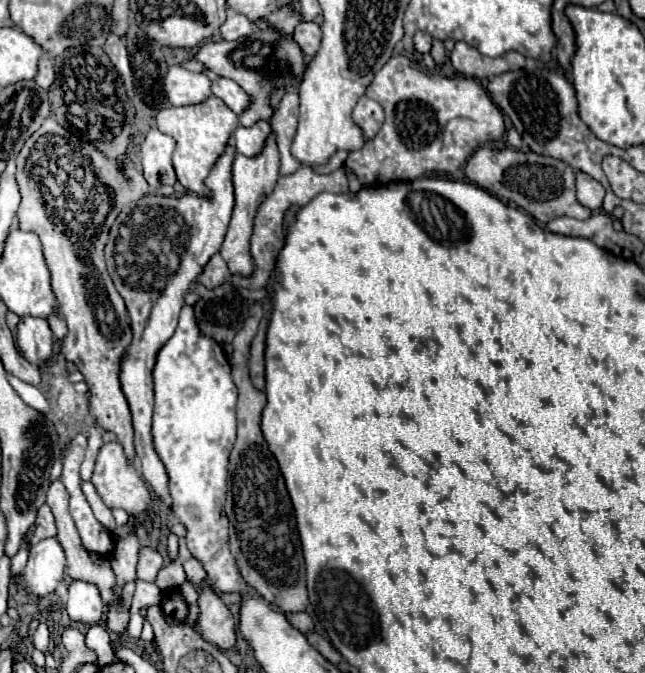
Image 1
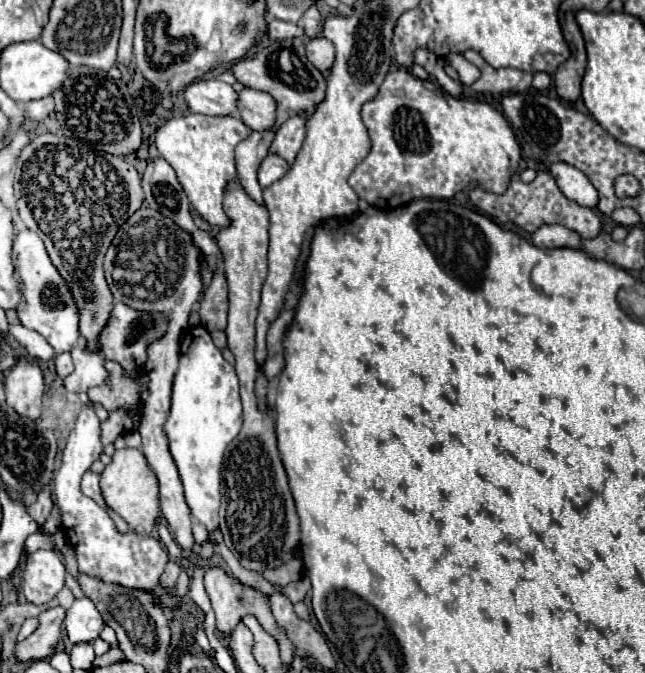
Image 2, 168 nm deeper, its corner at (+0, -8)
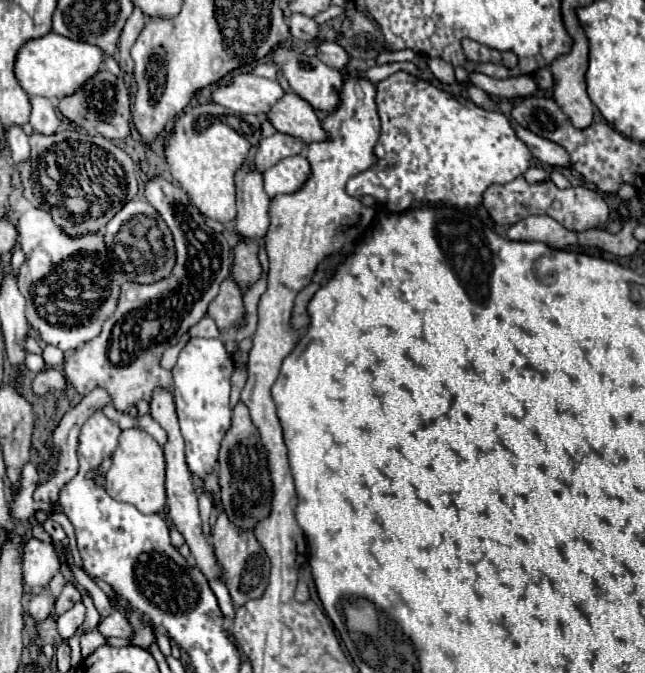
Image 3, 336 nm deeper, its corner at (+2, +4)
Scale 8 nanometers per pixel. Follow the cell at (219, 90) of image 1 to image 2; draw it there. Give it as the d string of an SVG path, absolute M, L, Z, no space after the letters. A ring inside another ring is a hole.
M240 90L238 116L252 130L266 130L274 124L274 100L272 96L256 90Z

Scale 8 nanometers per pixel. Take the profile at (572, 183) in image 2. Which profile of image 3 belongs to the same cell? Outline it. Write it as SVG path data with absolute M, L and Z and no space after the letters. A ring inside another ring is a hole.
M512 122L514 126L514 132L516 136L528 146L528 150L532 152L534 158L538 158L540 162L546 162L550 166L568 166L568 154L562 146L542 138L542 136L536 136L534 132L530 132L528 128L522 128L518 122Z

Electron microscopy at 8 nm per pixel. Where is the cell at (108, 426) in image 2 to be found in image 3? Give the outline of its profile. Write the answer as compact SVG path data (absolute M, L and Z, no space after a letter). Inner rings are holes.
M154 178L154 180L148 182L144 194L146 194L146 200L166 220L166 224L168 224L168 228L170 228L170 232L174 236L174 248L176 248L174 272L170 276L166 276L166 280L158 280L154 284L124 282L122 284L122 292L120 292L120 300L118 300L118 308L104 322L102 334L96 336L94 340L90 340L90 342L86 342L78 350L70 352L66 356L66 360L64 360L66 378L76 388L78 394L88 394L88 392L92 392L98 386L106 388L110 392L110 396L112 396L114 408L118 412L128 412L130 416L136 414L136 408L134 408L136 402L140 402L140 400L150 402L150 396L152 396L154 388L172 388L172 372L164 370L160 366L162 352L164 352L166 346L178 344L180 338L200 318L206 316L210 300L214 300L214 296L218 296L218 288L230 276L230 266L232 266L230 246L228 246L226 238L222 234L214 232L212 228L208 232L204 216L194 208L194 204L190 202L188 194L178 186L178 182L168 182L164 178Z

